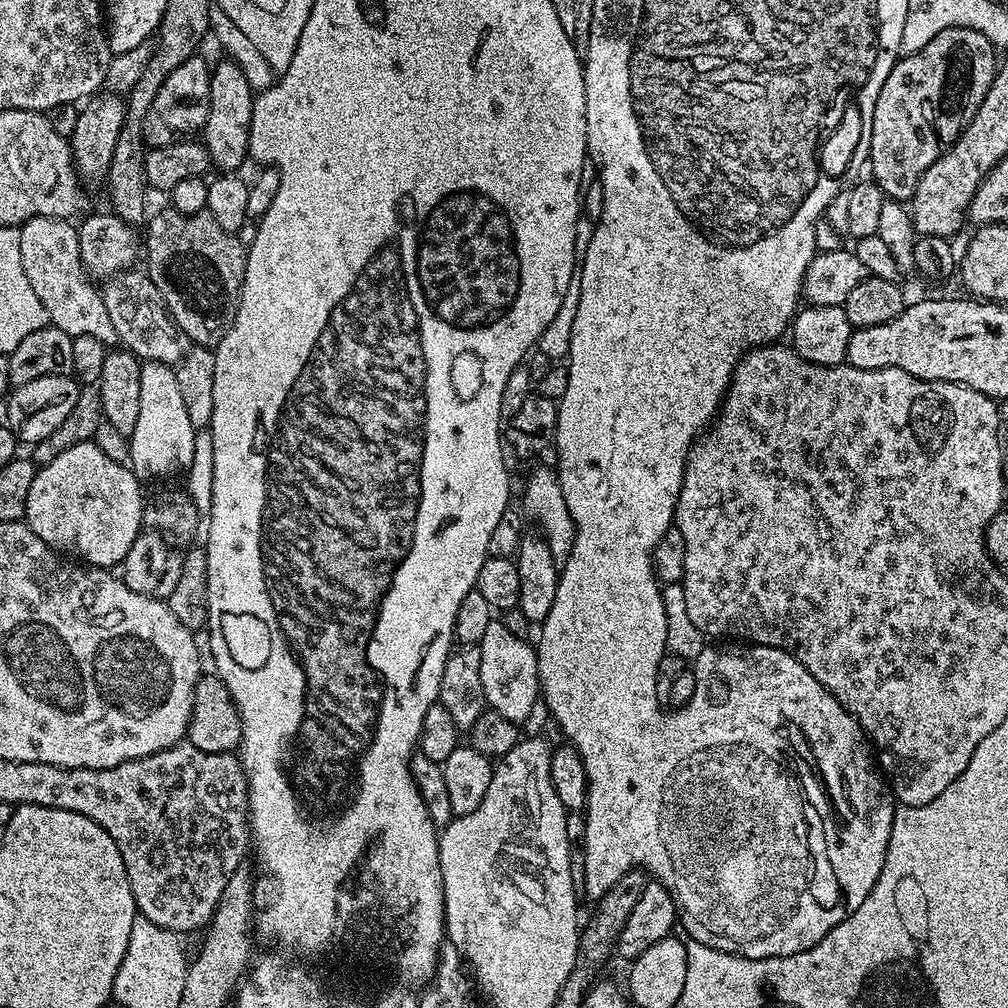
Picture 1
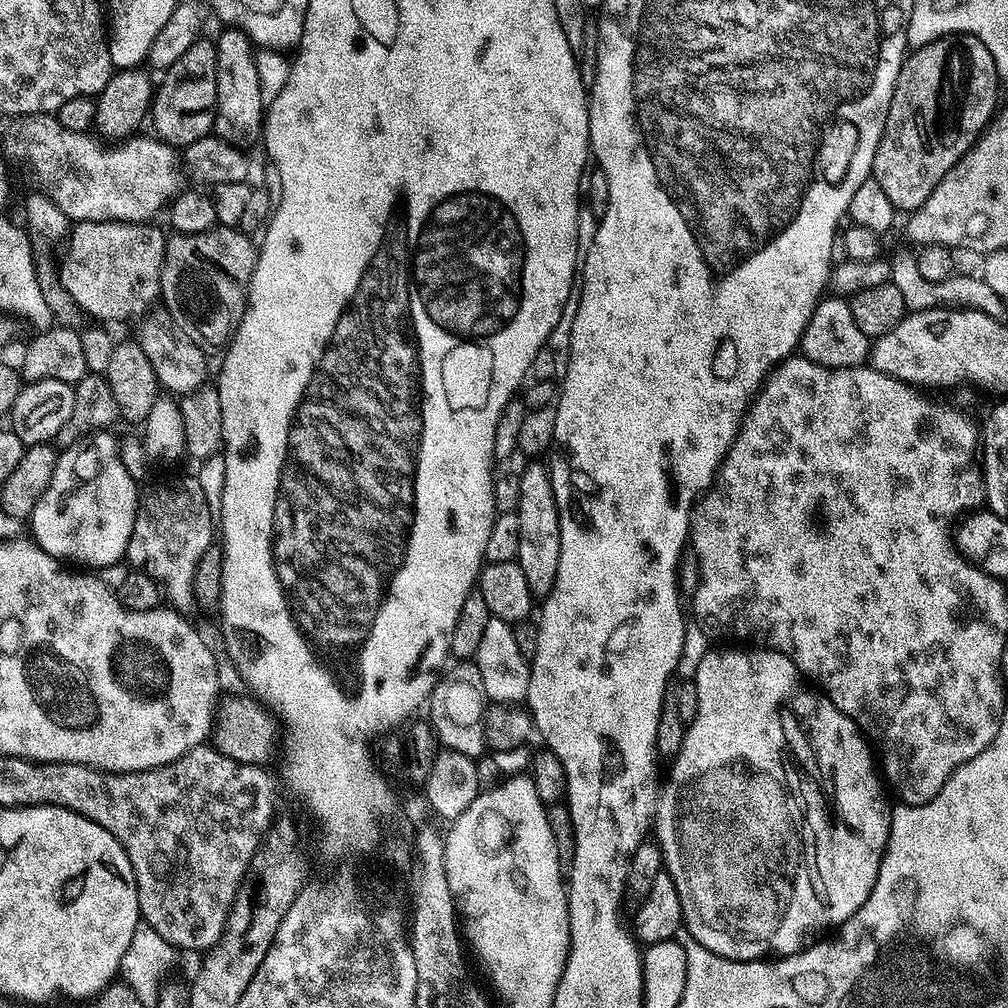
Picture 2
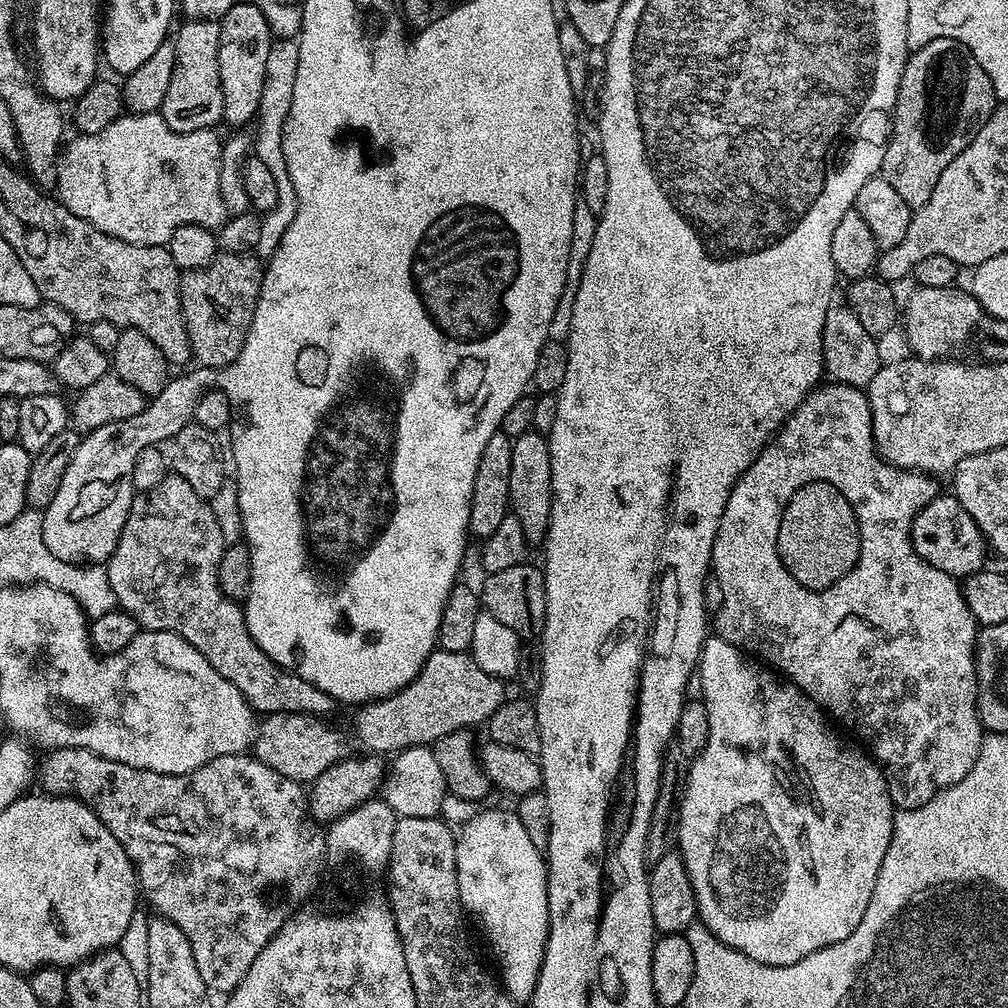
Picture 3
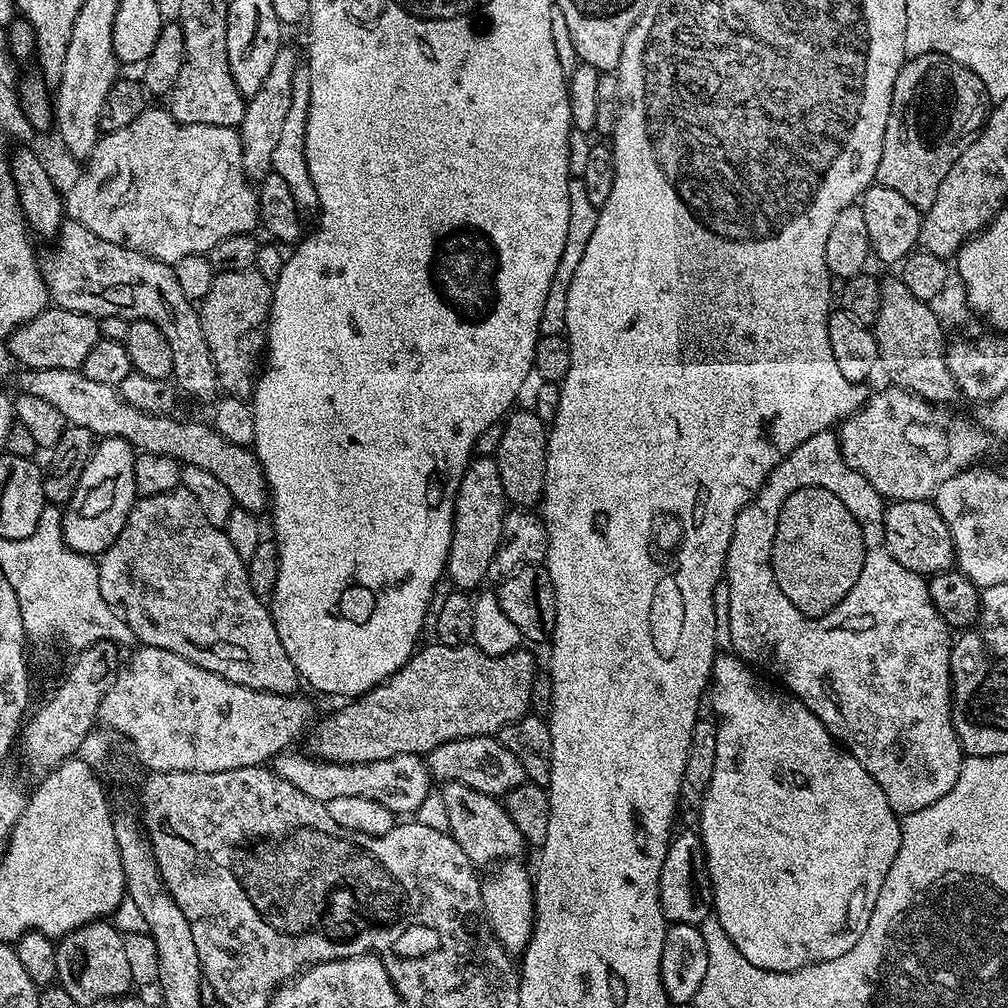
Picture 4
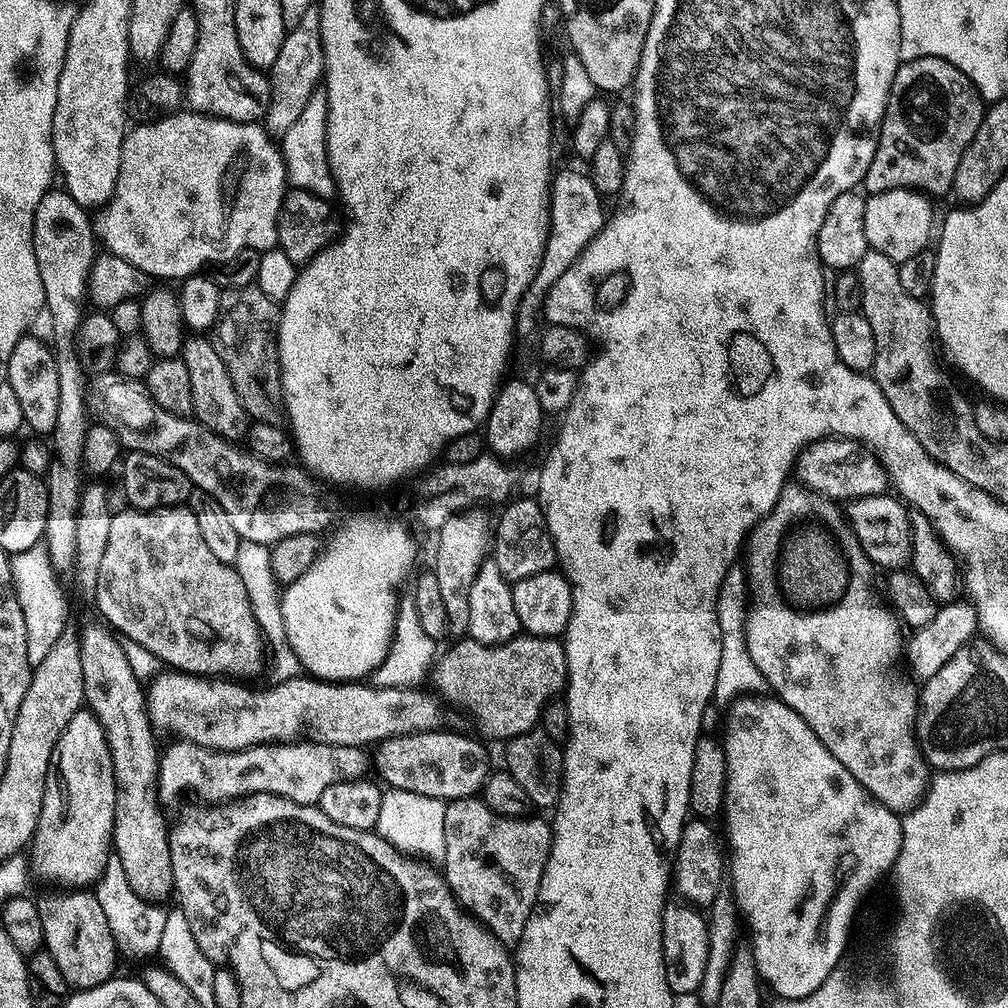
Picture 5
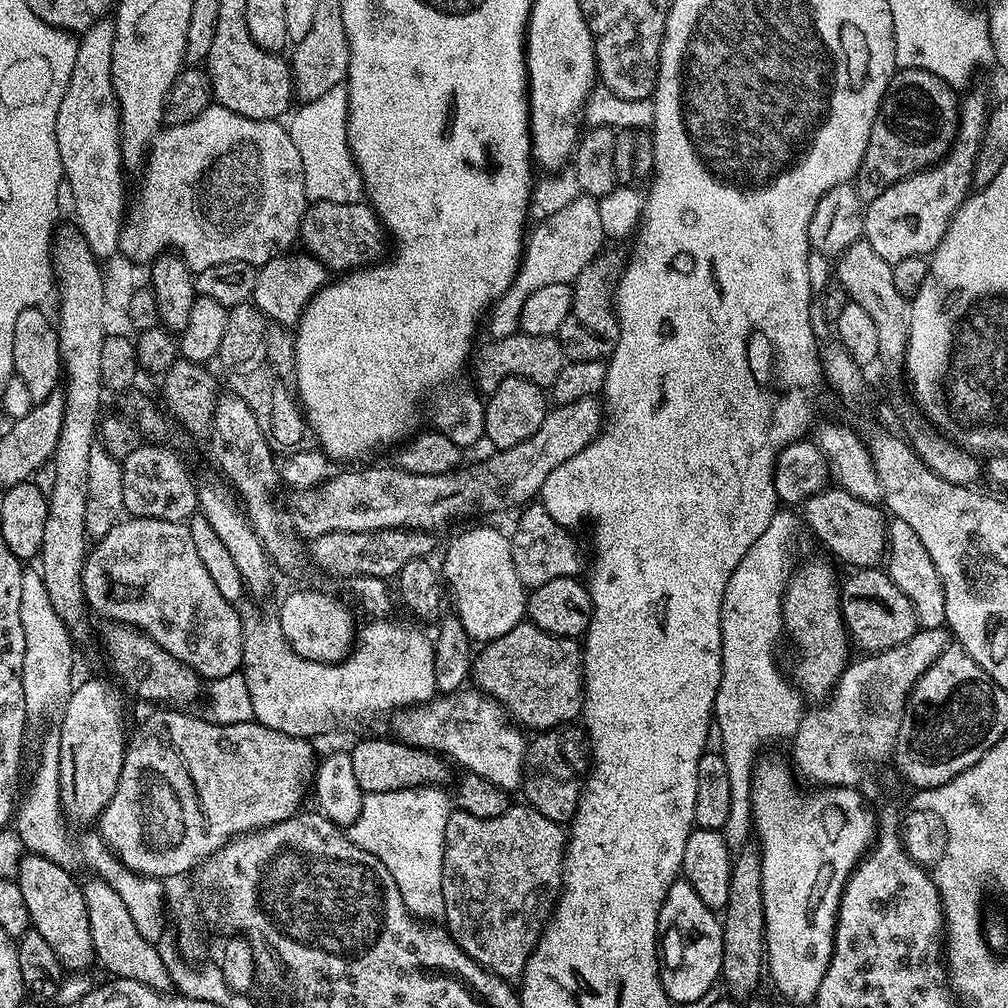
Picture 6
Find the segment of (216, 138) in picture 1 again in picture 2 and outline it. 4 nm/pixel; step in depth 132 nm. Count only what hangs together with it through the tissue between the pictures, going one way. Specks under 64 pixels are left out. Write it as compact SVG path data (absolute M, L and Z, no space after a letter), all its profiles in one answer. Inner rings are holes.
M228 26L220 37L215 37L218 74L216 85L216 123L215 135L221 136L235 148L251 149L251 144L259 145L264 135L264 113L266 105L262 102L262 86L258 86L257 49L252 39L242 29Z

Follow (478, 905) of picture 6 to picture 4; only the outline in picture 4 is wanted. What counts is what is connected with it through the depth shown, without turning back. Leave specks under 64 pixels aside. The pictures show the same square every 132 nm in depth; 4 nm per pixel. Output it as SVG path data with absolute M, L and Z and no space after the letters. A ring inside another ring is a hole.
M458 780L447 781L439 789L439 796L445 800L446 814L449 818L447 831L466 850L466 858L477 866L488 864L491 860L519 857L519 852L526 848L524 835L510 822L510 814L506 814L503 803L490 794L482 794L482 790L474 790Z

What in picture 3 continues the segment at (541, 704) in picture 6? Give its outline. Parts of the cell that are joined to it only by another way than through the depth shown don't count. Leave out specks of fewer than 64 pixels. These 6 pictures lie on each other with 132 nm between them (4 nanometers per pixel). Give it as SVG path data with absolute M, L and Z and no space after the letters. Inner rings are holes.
M433 650L426 658L424 668L415 680L412 680L402 690L389 696L381 696L378 700L369 700L355 709L356 717L352 720L352 732L344 733L340 728L331 728L327 719L318 716L307 716L297 712L270 712L259 721L258 731L254 741L254 755L270 770L278 770L286 778L296 780L302 786L311 785L330 766L340 760L347 760L357 748L360 752L388 752L395 754L405 748L431 746L446 734L475 729L475 724L487 725L488 719L502 706L506 699L505 681L497 676L486 674L478 662L468 652L446 652Z

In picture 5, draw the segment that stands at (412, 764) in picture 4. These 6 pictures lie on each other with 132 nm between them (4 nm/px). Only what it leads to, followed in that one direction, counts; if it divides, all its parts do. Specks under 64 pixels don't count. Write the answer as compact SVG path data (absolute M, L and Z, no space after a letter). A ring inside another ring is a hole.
M256 744L233 752L223 761L226 774L217 778L217 789L225 792L225 797L239 798L253 796L259 792L269 792L275 796L285 796L299 804L319 805L322 794L328 786L340 781L359 781L370 772L370 756L364 748L338 746L337 744Z

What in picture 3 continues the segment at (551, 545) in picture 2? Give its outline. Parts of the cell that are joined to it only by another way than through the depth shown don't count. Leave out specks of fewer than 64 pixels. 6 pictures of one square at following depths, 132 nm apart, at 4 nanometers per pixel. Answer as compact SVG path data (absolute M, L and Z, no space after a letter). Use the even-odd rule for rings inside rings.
M529 430L515 437L510 454L510 494L508 495L511 515L522 522L529 545L543 545L548 534L552 513L552 475L550 474L550 450L548 437L543 432Z

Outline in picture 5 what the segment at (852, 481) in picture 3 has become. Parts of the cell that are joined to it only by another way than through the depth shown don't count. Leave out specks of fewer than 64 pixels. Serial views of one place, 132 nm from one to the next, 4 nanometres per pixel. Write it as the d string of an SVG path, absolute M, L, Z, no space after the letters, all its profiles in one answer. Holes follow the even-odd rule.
M789 482L784 485L778 502L772 507L771 514L766 518L762 518L759 524L753 528L752 535L748 537L746 541L746 556L748 552L746 579L748 582L750 603L748 606L748 616L744 620L746 650L750 654L750 662L754 662L754 666L758 666L765 685L771 689L776 699L782 701L786 706L790 706L790 710L794 710L794 714L798 714L806 722L806 726L810 726L810 730L814 730L814 734L818 734L822 746L826 746L826 750L830 750L830 754L834 754L834 758L838 758L838 762L842 762L842 766L846 766L846 770L850 770L850 774L854 774L854 778L858 778L860 785L862 785L875 800L882 802L882 806L886 806L891 812L903 814L912 811L913 808L917 808L921 800L924 799L924 794L927 792L930 783L930 769L928 761L924 759L924 754L920 751L920 745L918 743L917 685L907 684L900 676L888 676L892 672L892 667L899 662L900 658L902 660L902 653L906 648L906 636L900 633L902 621L899 615L897 615L887 603L884 603L885 605L875 604L874 601L868 600L872 596L873 569L871 567L868 567L869 569L860 568L857 572L855 569L854 579L850 584L851 590L845 592L844 597L839 600L838 603L823 610L809 611L807 614L793 608L792 605L784 599L784 595L780 593L780 581L776 578L776 566L780 559L780 550L786 539L784 524L790 523L792 516L808 516L811 512L818 511L823 504L826 504L826 500L819 492L813 492L811 488L804 487L803 483L800 482Z

